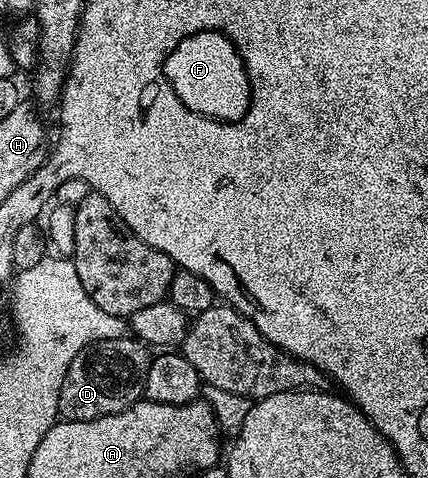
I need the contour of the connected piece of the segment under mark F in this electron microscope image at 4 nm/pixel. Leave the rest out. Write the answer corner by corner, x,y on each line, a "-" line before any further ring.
201,30
193,36
184,36
168,54
164,76
187,108
212,120
237,124
252,104
252,87
243,58
228,38
215,30

